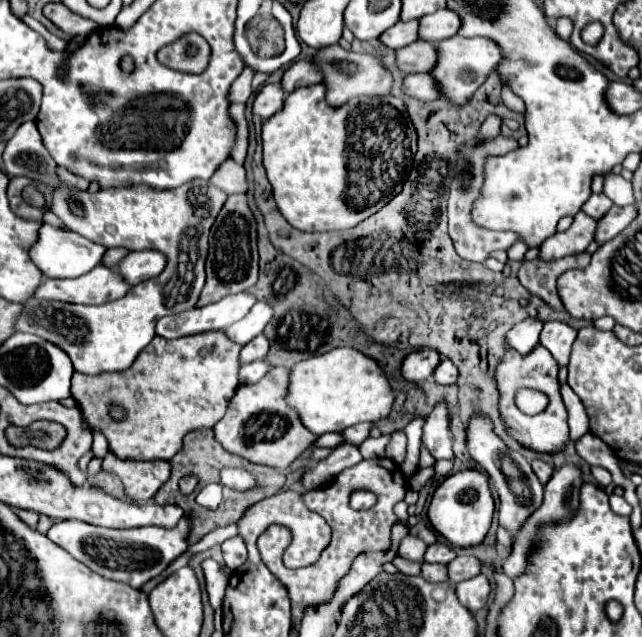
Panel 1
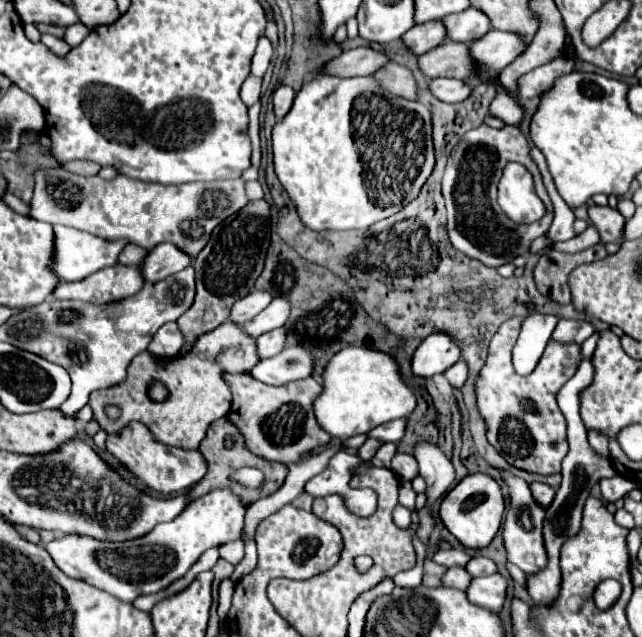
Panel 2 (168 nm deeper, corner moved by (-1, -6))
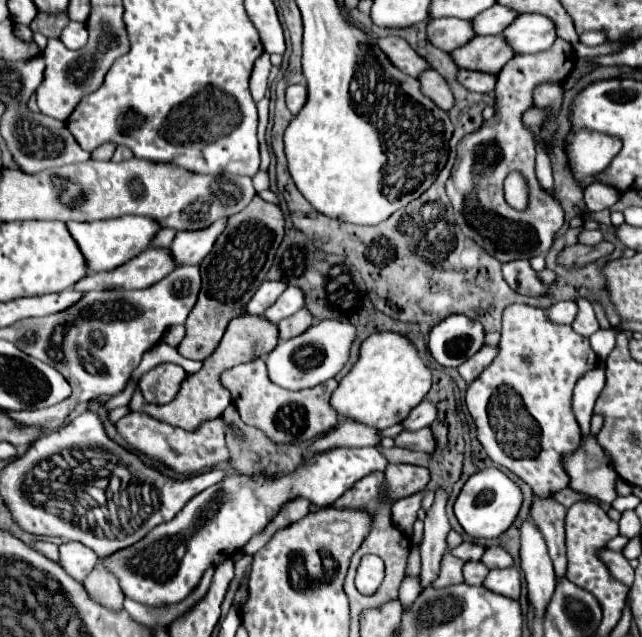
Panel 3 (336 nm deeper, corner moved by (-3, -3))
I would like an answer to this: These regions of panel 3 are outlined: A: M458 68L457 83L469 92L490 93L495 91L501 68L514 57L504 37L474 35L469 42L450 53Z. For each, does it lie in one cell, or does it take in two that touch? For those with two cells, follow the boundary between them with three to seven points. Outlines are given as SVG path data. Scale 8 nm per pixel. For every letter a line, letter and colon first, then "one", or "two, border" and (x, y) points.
A: two, border (458, 69), (487, 72), (496, 76)

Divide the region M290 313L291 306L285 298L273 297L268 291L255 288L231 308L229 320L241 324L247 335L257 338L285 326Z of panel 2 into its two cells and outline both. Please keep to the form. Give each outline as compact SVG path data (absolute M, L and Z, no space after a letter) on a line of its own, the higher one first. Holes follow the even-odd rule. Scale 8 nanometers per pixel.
M255 288L246 297L239 299L231 308L229 320L237 324L246 323L266 309L272 302L272 298L273 295L268 291Z
M280 296L272 298L270 305L266 309L258 313L253 319L249 319L246 323L241 323L241 329L247 335L251 337L259 337L272 331L278 327L283 327L286 324L286 320L290 318L291 306L289 301Z

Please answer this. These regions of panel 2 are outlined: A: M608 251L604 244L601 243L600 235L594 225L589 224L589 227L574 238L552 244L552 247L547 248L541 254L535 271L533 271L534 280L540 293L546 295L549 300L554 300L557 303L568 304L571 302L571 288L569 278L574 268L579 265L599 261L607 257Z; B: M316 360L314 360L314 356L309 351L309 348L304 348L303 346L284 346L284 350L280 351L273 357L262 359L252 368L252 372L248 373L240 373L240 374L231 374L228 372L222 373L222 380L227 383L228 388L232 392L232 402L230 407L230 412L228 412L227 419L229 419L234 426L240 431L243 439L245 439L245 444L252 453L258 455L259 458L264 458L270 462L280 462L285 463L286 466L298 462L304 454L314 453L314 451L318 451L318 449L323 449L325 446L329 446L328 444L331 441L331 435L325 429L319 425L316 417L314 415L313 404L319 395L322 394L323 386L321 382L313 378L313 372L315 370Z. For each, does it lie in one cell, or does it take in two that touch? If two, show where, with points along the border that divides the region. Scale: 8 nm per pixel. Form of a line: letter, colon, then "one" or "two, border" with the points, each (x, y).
A: two, border (600, 242), (572, 253), (558, 251), (552, 247)
B: two, border (251, 372), (261, 382), (273, 385), (285, 384), (310, 375), (312, 376)

